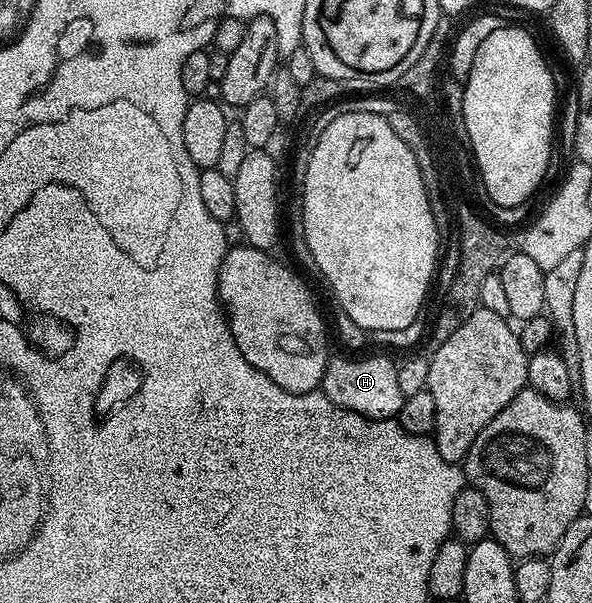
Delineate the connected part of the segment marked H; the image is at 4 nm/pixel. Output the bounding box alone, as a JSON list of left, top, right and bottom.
[322,357,405,418]

